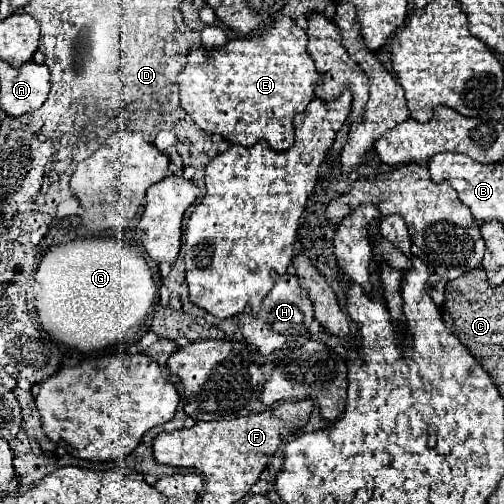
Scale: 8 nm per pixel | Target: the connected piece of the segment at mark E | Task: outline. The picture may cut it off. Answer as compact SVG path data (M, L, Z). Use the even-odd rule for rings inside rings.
M291 17L277 19L277 25L251 37L239 37L227 41L223 47L205 49L191 47L187 65L177 75L175 85L179 87L179 105L191 115L191 119L209 135L221 135L229 143L243 147L267 141L275 151L287 151L293 145L293 117L303 111L315 97L315 85L321 75L315 71L313 59L307 53L307 35L295 25Z

